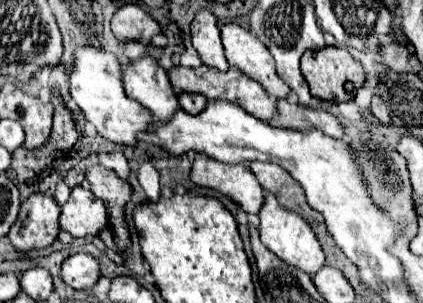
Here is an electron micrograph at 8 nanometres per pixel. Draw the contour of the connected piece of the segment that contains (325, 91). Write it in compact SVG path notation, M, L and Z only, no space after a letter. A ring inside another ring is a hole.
M324 47L320 51L306 51L302 55L302 75L310 85L310 93L324 101L350 101L354 91L364 83L364 69L358 59L350 55L348 49Z

